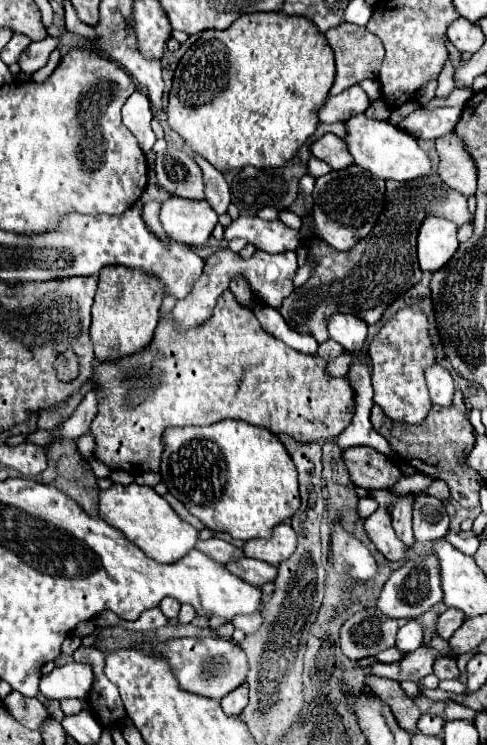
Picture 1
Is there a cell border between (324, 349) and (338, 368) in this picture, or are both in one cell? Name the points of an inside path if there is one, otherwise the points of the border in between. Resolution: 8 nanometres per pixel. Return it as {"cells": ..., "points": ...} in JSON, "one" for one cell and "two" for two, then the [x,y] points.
{"cells":"two","points":[[327,362],[335,360],[335,358],[338,358],[339,356],[342,356],[345,353]]}

